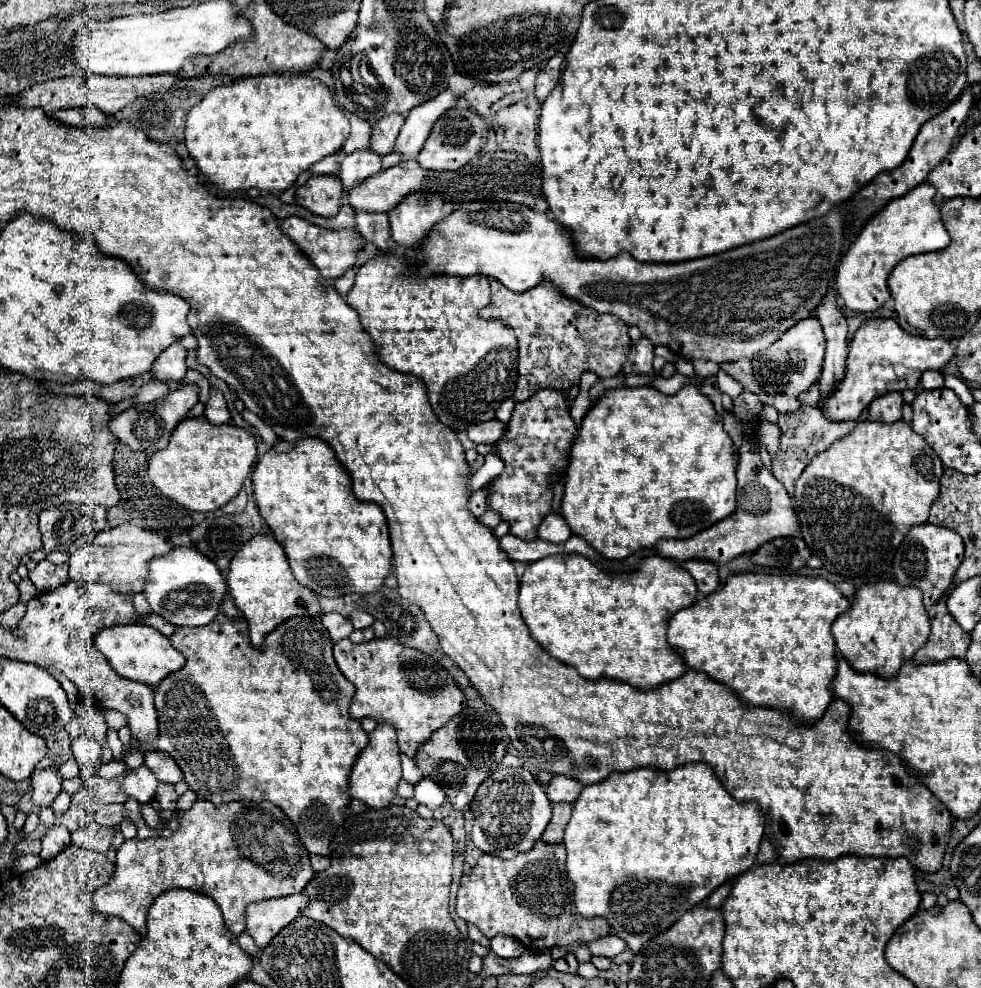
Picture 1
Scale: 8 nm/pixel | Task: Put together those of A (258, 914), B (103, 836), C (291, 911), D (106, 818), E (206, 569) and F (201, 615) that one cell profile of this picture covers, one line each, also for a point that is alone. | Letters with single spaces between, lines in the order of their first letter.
A C
B
D
E F

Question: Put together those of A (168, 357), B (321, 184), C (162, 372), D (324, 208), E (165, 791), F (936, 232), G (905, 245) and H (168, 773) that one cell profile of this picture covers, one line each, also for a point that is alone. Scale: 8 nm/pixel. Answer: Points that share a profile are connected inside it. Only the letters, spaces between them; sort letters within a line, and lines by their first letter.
A C
B D
E
F G
H

